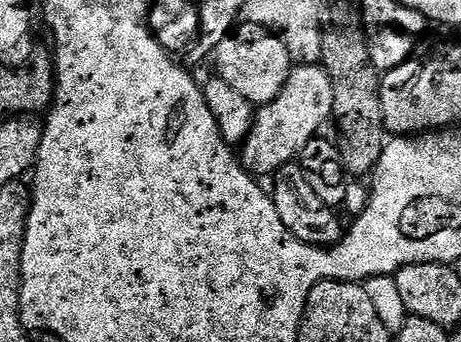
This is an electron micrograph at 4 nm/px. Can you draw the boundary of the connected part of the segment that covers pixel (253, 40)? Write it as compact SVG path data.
M240 23L221 46L217 46L213 57L213 65L217 71L218 79L229 82L233 90L256 106L273 102L277 94L285 86L293 67L289 58L289 50L285 50L285 42L277 38L272 32L267 32L261 26Z

